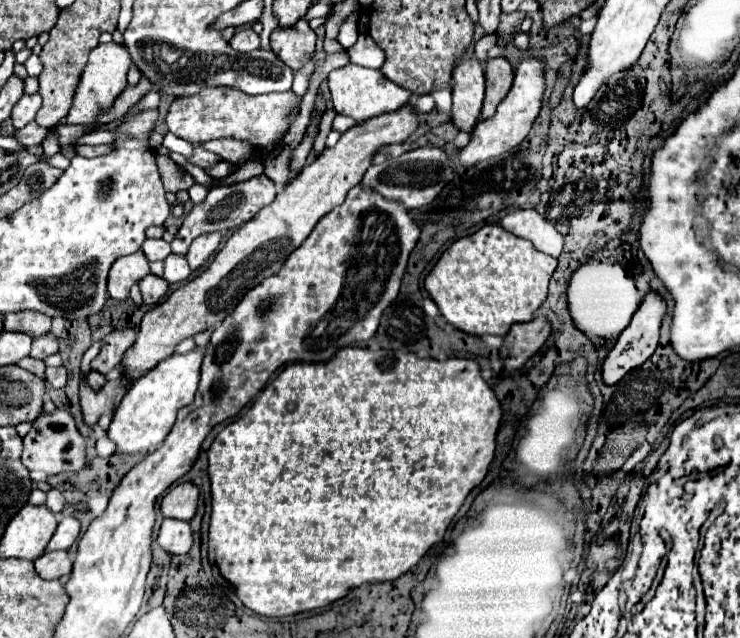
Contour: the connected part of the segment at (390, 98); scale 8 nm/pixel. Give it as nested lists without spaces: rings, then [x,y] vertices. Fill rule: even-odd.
[[[348,64],[344,68],[332,70],[328,76],[328,86],[330,86],[332,102],[334,102],[334,108],[338,110],[338,114],[350,116],[360,122],[380,116],[380,114],[394,112],[394,110],[406,106],[406,102],[410,102],[410,98],[414,96],[410,90],[404,90],[402,86],[388,80],[380,70],[364,68],[358,64]]]

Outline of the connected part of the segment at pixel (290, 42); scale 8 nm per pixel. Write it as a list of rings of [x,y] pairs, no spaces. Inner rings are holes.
[[[300,20],[290,28],[276,28],[270,36],[272,50],[288,64],[294,72],[300,70],[316,48],[316,34],[308,20]]]

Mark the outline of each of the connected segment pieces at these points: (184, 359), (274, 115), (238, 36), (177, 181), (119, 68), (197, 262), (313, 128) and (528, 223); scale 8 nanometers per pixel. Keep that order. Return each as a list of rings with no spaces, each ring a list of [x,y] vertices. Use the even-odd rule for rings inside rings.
[[[198,348],[190,350],[188,354],[172,354],[130,386],[130,390],[114,410],[114,418],[108,428],[108,438],[116,442],[118,452],[122,454],[136,454],[144,450],[152,452],[164,442],[164,438],[168,436],[170,428],[176,422],[178,410],[194,402],[194,394],[200,382],[202,360],[204,350]]]
[[[208,88],[188,98],[176,98],[170,106],[166,124],[172,134],[188,142],[208,142],[216,138],[236,138],[250,142],[258,152],[274,148],[290,128],[290,114],[302,102],[291,90],[284,94],[248,96],[232,88]]]
[[[246,28],[246,30],[238,30],[234,34],[234,38],[230,40],[230,46],[238,52],[250,52],[250,50],[256,50],[260,48],[260,36],[252,30],[252,28]]]
[[[156,152],[156,160],[158,160],[158,168],[160,168],[160,174],[162,174],[162,182],[164,182],[164,188],[166,192],[178,192],[178,190],[188,190],[190,186],[196,184],[194,176],[190,176],[184,168],[180,168],[178,164],[172,162],[172,158],[168,156],[162,156]]]
[[[108,42],[108,44],[98,44],[88,58],[88,64],[82,72],[78,90],[74,94],[74,102],[70,108],[70,114],[66,116],[68,124],[88,124],[88,122],[96,122],[96,118],[104,112],[110,110],[114,100],[122,94],[122,90],[128,86],[126,82],[126,72],[132,64],[132,58],[128,54],[128,48],[124,44],[118,42]]]
[[[210,232],[210,234],[204,234],[200,238],[196,238],[186,254],[186,260],[190,264],[192,270],[198,270],[220,246],[220,240],[222,240],[222,234],[220,232]]]
[[[313,110],[311,119],[312,120],[310,120],[310,124],[306,130],[306,133],[301,143],[296,147],[296,149],[291,154],[290,167],[296,173],[298,173],[306,164],[307,157],[311,152],[314,140],[319,133],[318,127],[320,124],[320,120],[316,120],[316,119],[321,119],[321,117],[318,118],[318,116],[316,116],[316,113]]]
[[[514,210],[506,214],[500,224],[516,234],[518,238],[530,240],[536,250],[558,258],[564,246],[562,234],[548,222],[544,220],[536,210]]]

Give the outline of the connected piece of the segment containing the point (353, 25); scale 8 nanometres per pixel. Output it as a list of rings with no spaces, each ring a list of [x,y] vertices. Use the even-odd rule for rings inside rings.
[[[348,18],[340,28],[338,42],[342,44],[342,48],[348,50],[356,44],[356,38],[358,38],[358,22],[356,22],[356,18]]]

